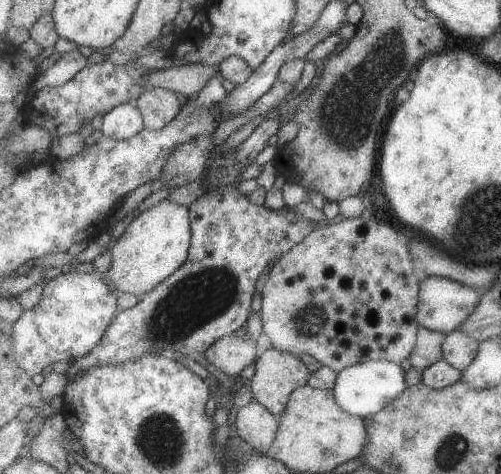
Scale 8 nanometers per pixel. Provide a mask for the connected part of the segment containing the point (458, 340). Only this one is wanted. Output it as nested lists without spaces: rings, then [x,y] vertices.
[[[457,330],[447,334],[444,341],[444,359],[458,370],[466,370],[472,366],[480,352],[480,340],[464,330]]]

